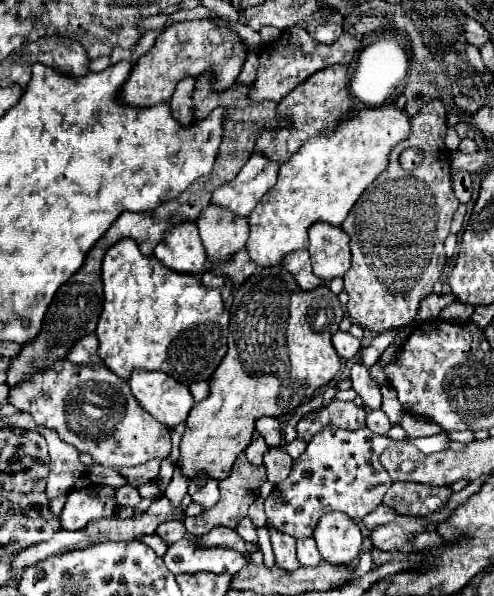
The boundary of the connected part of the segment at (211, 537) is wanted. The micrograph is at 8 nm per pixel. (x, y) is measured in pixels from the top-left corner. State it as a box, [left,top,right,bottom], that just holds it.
[197,527,255,555]

